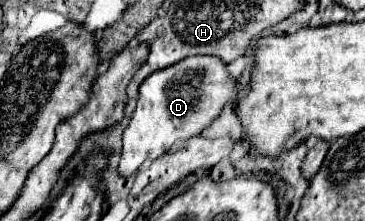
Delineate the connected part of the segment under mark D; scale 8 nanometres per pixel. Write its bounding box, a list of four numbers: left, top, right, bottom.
[118,55,238,177]

